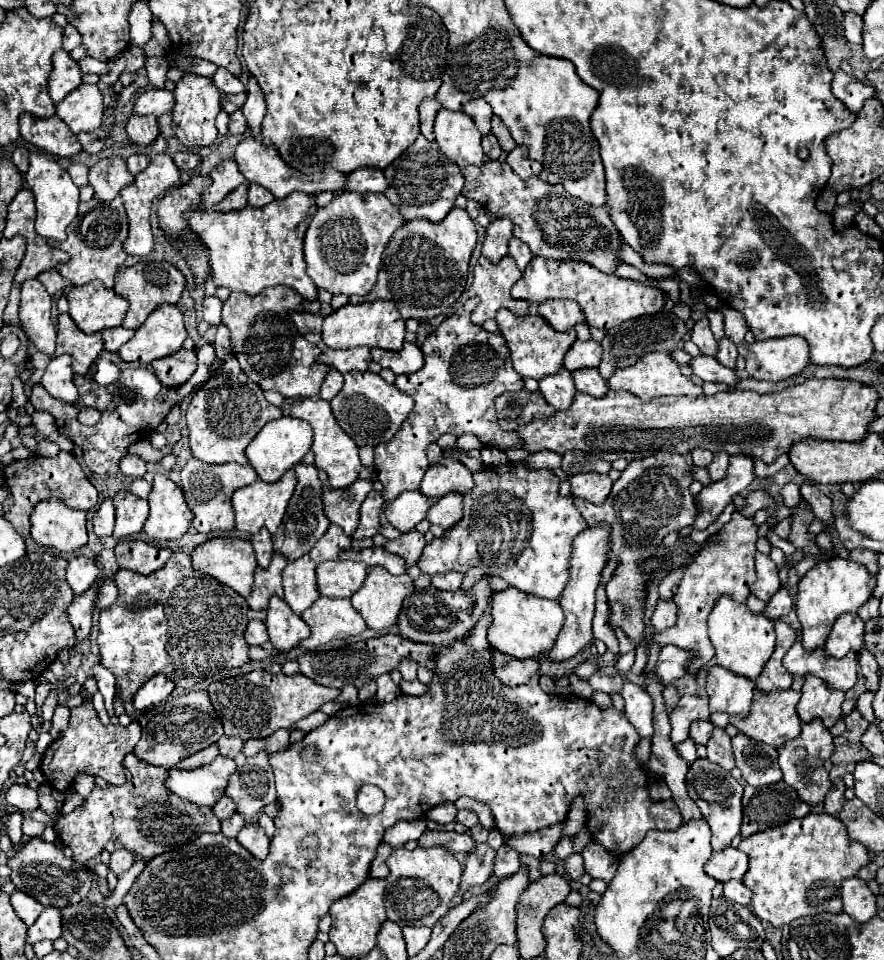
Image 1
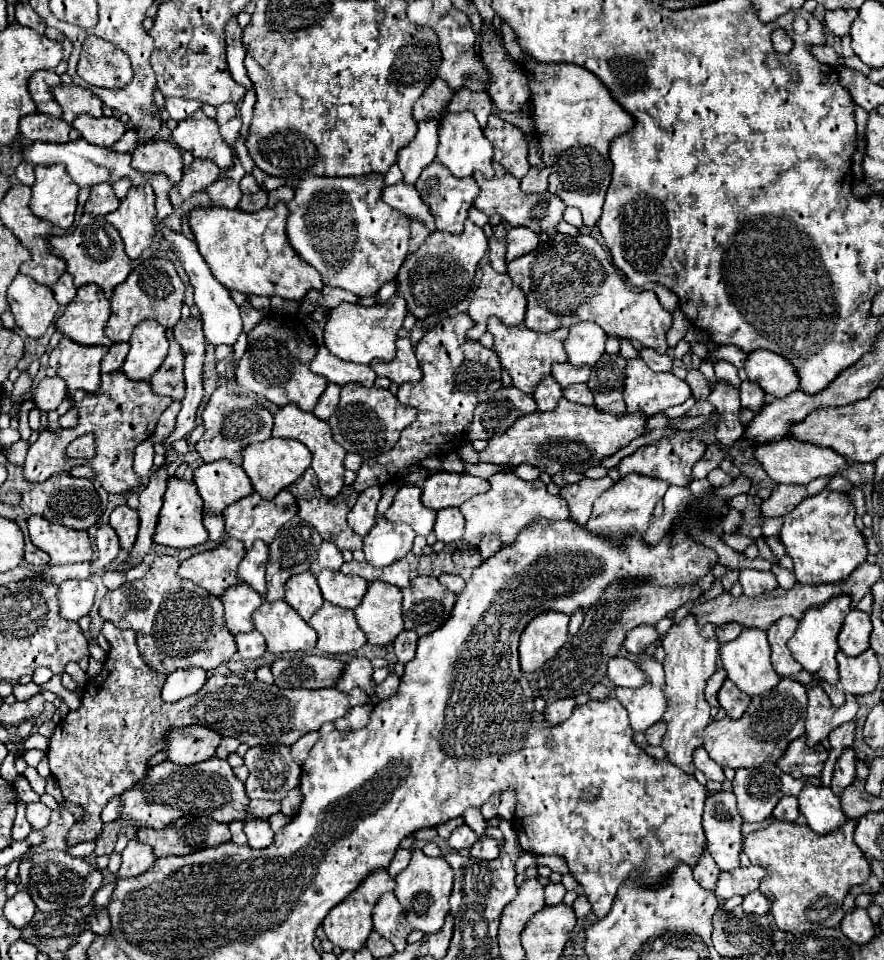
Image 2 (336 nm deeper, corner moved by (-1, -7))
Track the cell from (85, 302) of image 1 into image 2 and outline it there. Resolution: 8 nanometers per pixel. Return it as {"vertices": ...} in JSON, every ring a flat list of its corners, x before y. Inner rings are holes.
{"vertices":[[85,284,77,288,73,302,65,306,65,312,57,318,57,330,83,346,111,346,113,342,105,336,105,324,111,316,109,300,97,288,97,284]]}

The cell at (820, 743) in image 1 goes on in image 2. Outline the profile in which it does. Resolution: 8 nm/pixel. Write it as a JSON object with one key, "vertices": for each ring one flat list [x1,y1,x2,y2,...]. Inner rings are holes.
{"vertices":[[805,736,793,740,793,744,789,744,785,756,777,762,777,766,787,772,793,774,793,778,811,778,811,776,821,776,823,764,827,760,829,752,821,746,809,748,805,744]]}

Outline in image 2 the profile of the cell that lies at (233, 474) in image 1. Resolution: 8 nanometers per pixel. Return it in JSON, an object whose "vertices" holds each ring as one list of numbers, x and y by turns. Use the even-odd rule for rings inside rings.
{"vertices":[[217,460,217,462,211,462,211,464,199,466,193,472,193,482,197,484,199,494,201,494,203,502,205,502,205,508,203,508,203,524,207,528,207,532,209,532,209,540,219,542,223,538,223,534,225,534,223,510,229,504,233,504,233,502,237,502,237,500,253,494,253,486,251,486,245,470,241,466,229,462,229,460]]}

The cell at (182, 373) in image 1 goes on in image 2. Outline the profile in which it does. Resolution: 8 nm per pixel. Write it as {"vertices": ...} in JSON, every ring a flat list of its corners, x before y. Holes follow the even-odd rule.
{"vertices":[[169,336,169,354,163,360,161,368,149,380,151,390,159,396,169,396,173,400,181,400,185,394,185,378,183,378,183,356,181,348,173,336]]}

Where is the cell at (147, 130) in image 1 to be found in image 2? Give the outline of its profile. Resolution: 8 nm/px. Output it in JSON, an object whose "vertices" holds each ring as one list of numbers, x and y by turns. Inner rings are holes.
{"vertices":[[151,140,145,146,137,146,133,150,131,166,137,172,165,174,173,184,181,180,181,172,183,172,181,152,171,142,163,142,163,140]]}

